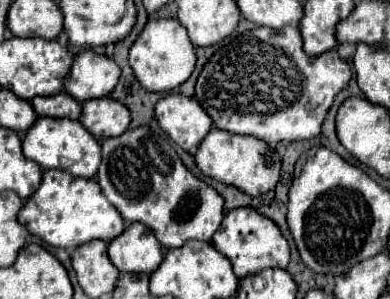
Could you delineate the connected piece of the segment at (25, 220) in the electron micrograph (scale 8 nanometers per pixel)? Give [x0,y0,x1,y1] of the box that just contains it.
[18,169,126,249]

